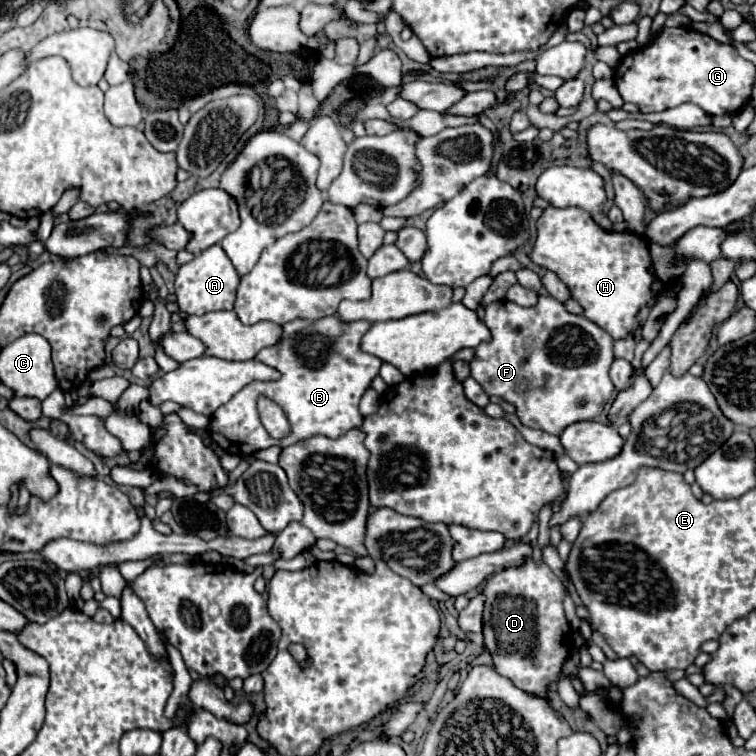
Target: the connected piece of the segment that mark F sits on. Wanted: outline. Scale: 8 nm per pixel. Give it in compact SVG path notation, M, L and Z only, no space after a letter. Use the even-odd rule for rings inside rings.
M539 295L535 307L521 307L505 299L489 303L485 309L485 325L489 327L493 339L475 349L475 357L469 363L471 375L489 397L499 397L515 405L517 417L523 425L559 435L559 431L571 423L595 419L603 413L605 405L611 403L615 395L615 387L609 379L613 339L587 317L565 311L565 307L551 295Z

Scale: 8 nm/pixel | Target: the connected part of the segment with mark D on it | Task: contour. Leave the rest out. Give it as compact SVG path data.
M529 561L519 569L505 569L489 577L483 593L487 595L483 613L483 637L485 637L483 643L487 645L487 651L493 657L495 669L501 675L513 679L515 685L521 687L523 691L547 695L549 683L557 679L561 665L571 649L571 627L563 611L565 593L561 579L545 563L537 565L535 561Z

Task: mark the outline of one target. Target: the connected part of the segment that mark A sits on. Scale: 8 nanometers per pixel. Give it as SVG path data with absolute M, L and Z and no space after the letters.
M213 245L199 253L193 261L181 265L175 277L175 295L177 305L187 315L205 315L209 311L225 311L235 305L235 291L239 287L239 275L233 269L229 257L221 249L221 245Z

